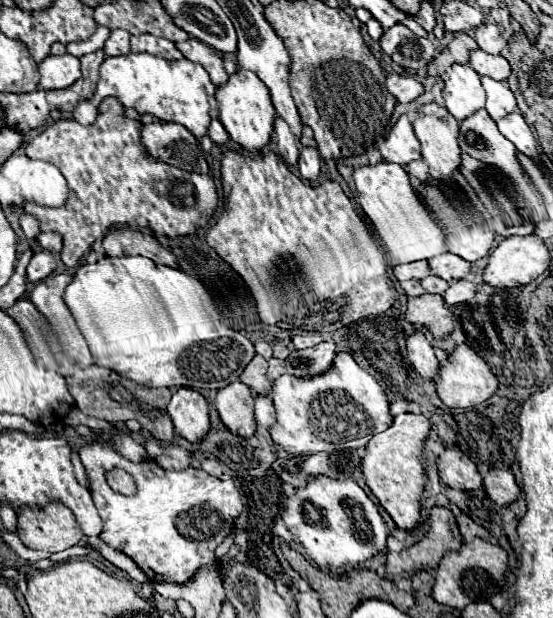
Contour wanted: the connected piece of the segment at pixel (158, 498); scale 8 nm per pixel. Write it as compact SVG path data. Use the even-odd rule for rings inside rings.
M108 443L84 445L78 455L90 475L94 505L104 521L100 539L128 555L150 581L186 583L202 567L214 565L214 549L226 539L236 517L242 513L242 497L232 479L222 481L204 469L166 471L152 459L132 463ZM112 467L124 469L136 481L138 491L134 497L114 493L108 487L104 473Z

